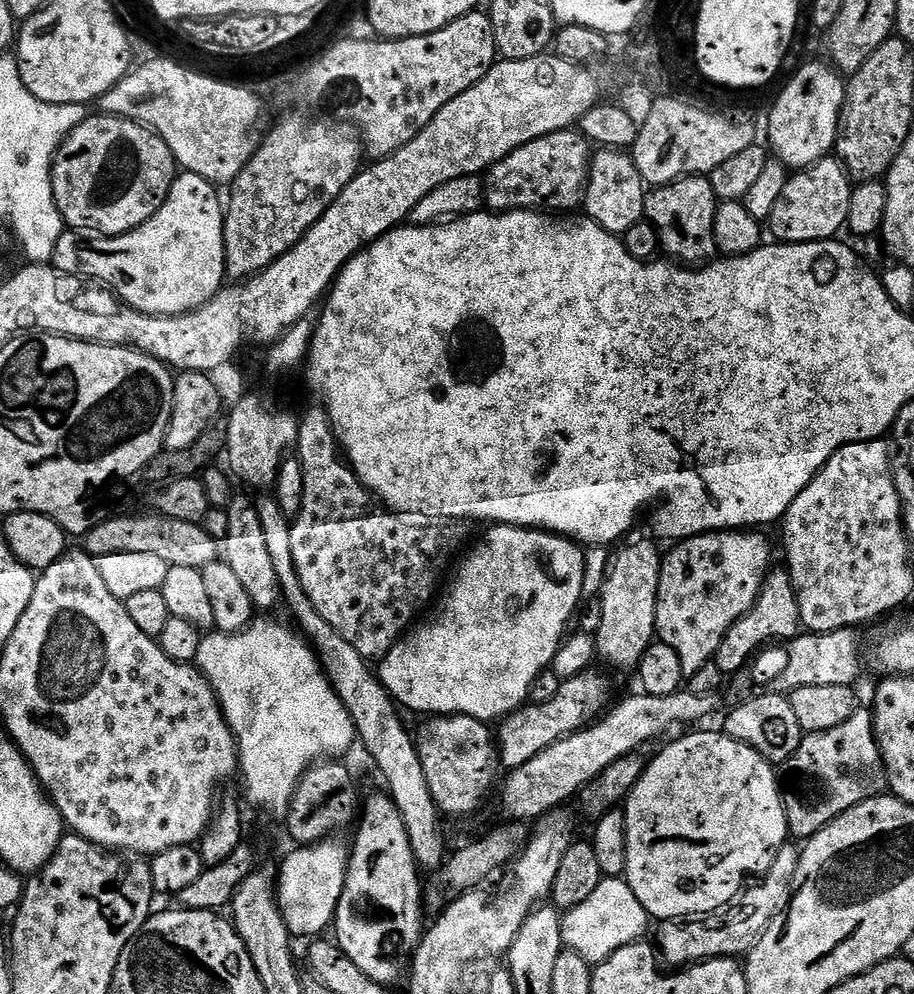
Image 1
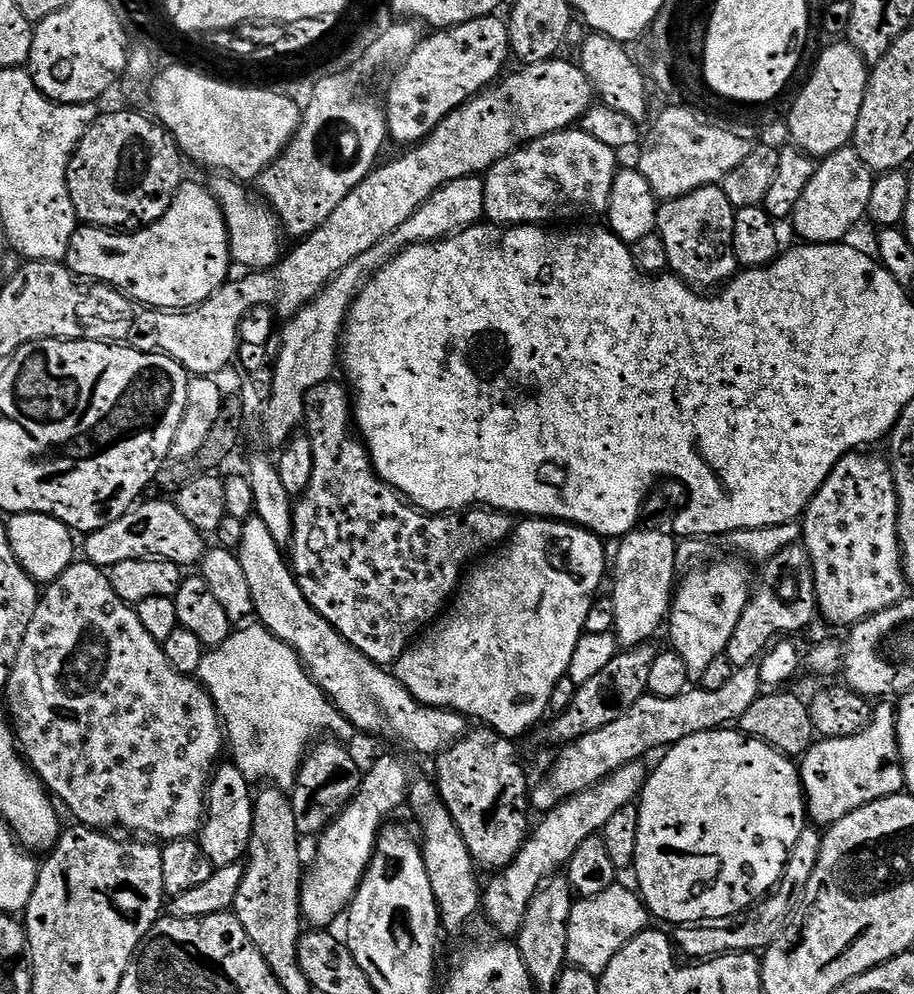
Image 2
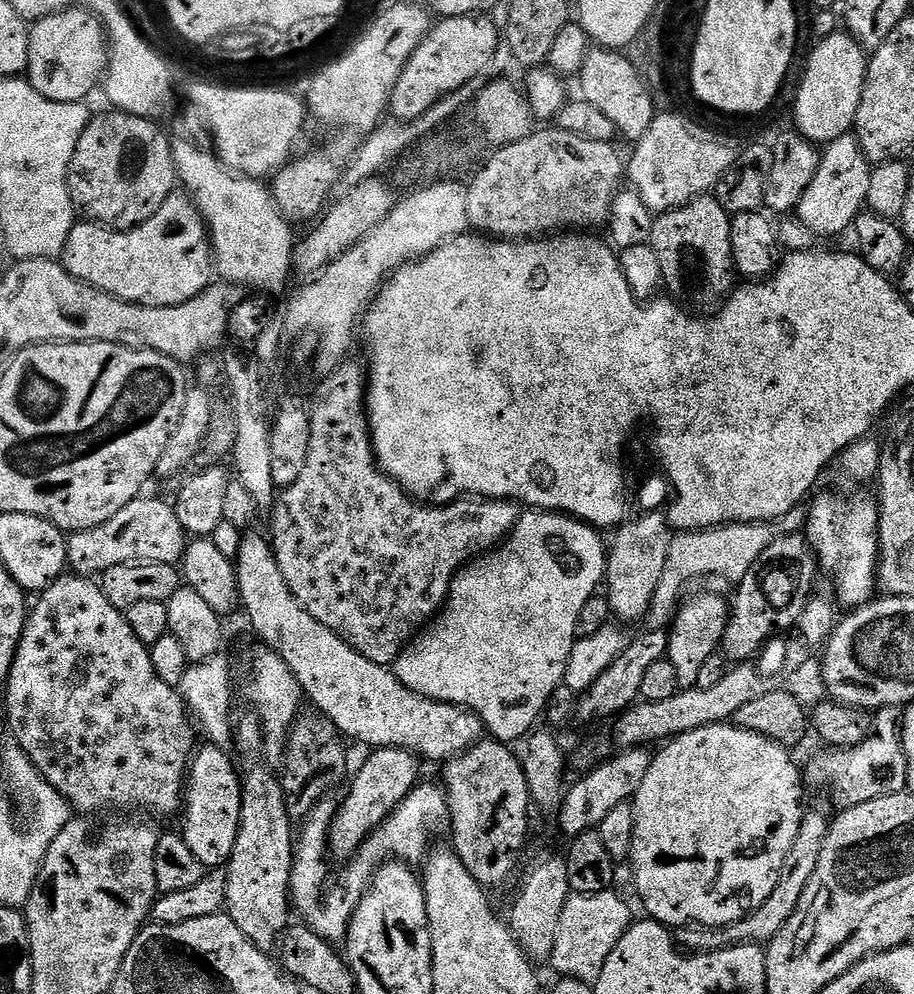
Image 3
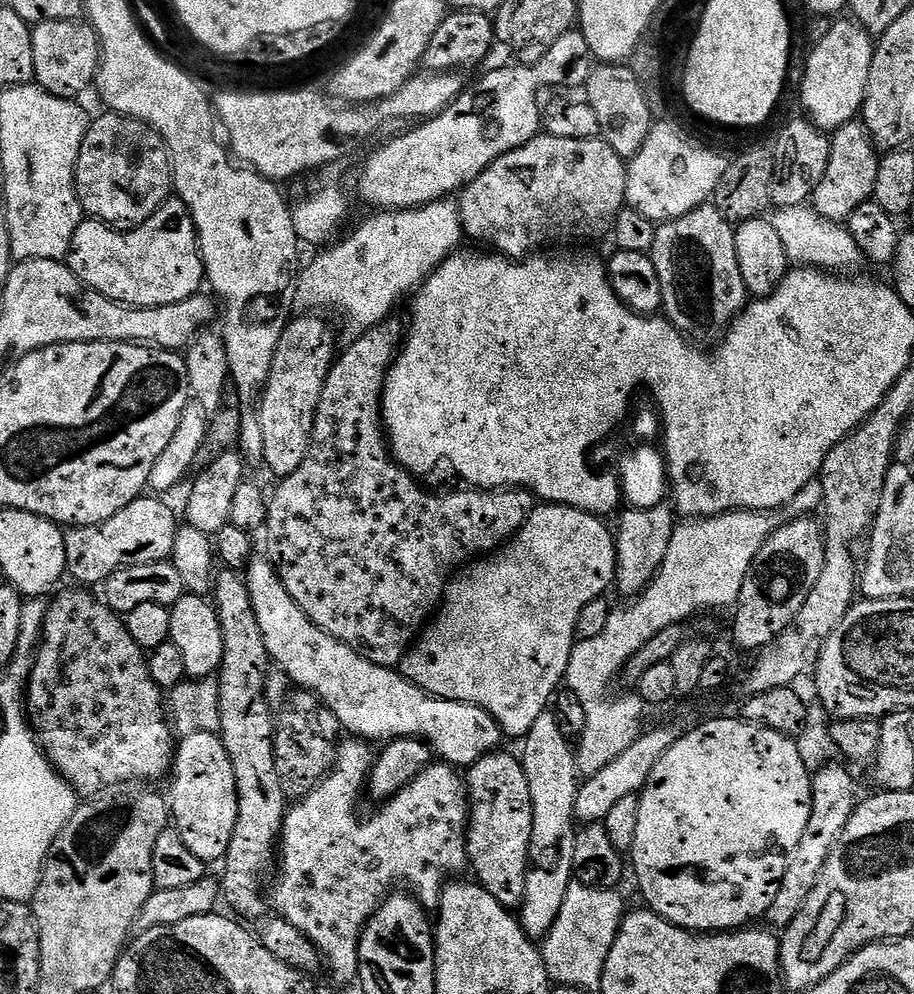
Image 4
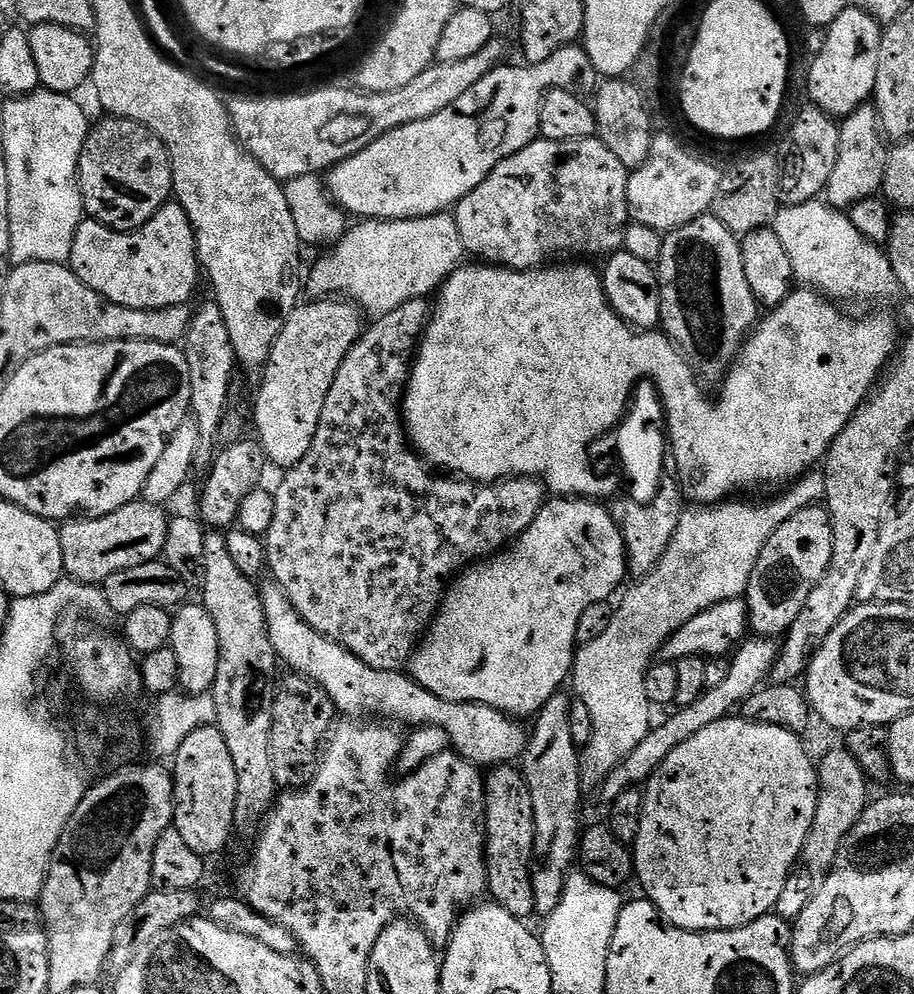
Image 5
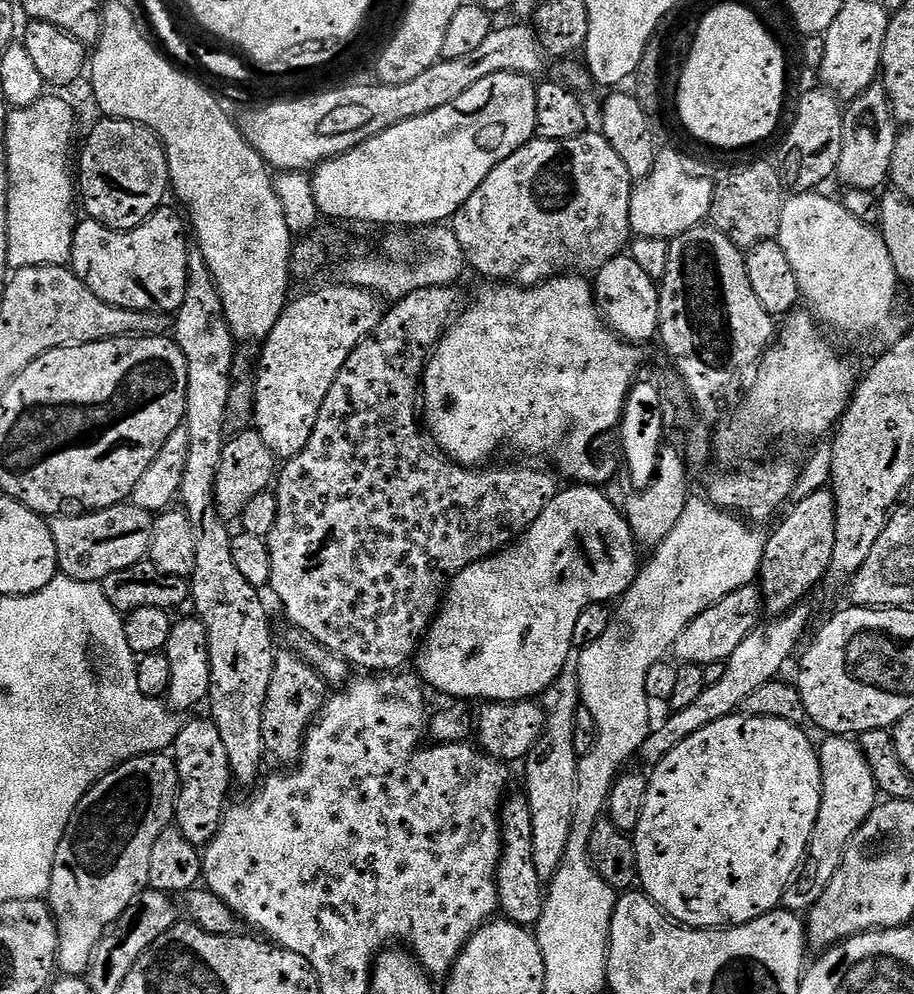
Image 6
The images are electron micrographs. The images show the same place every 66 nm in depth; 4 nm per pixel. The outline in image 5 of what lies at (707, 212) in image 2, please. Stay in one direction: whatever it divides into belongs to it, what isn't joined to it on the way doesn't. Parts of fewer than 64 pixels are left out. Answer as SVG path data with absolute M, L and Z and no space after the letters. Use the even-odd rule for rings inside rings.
M701 214L694 222L675 228L664 236L662 254L658 261L658 275L662 294L660 324L663 331L705 381L723 381L736 363L736 357L744 347L746 337L758 323L758 305L754 294L750 294L750 282L746 282L740 240L726 226L722 226L717 216Z

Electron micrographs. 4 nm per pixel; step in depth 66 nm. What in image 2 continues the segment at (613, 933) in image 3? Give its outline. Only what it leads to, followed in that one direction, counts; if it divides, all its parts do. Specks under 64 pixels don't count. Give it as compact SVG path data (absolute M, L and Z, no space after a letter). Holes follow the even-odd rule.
M613 886L602 890L602 894L597 896L585 896L577 899L569 907L564 954L571 967L581 968L590 975L599 977L600 973L606 970L610 958L614 958L614 954L626 942L649 927L650 913L648 909L644 907L644 902L639 895L631 887L629 888Z

